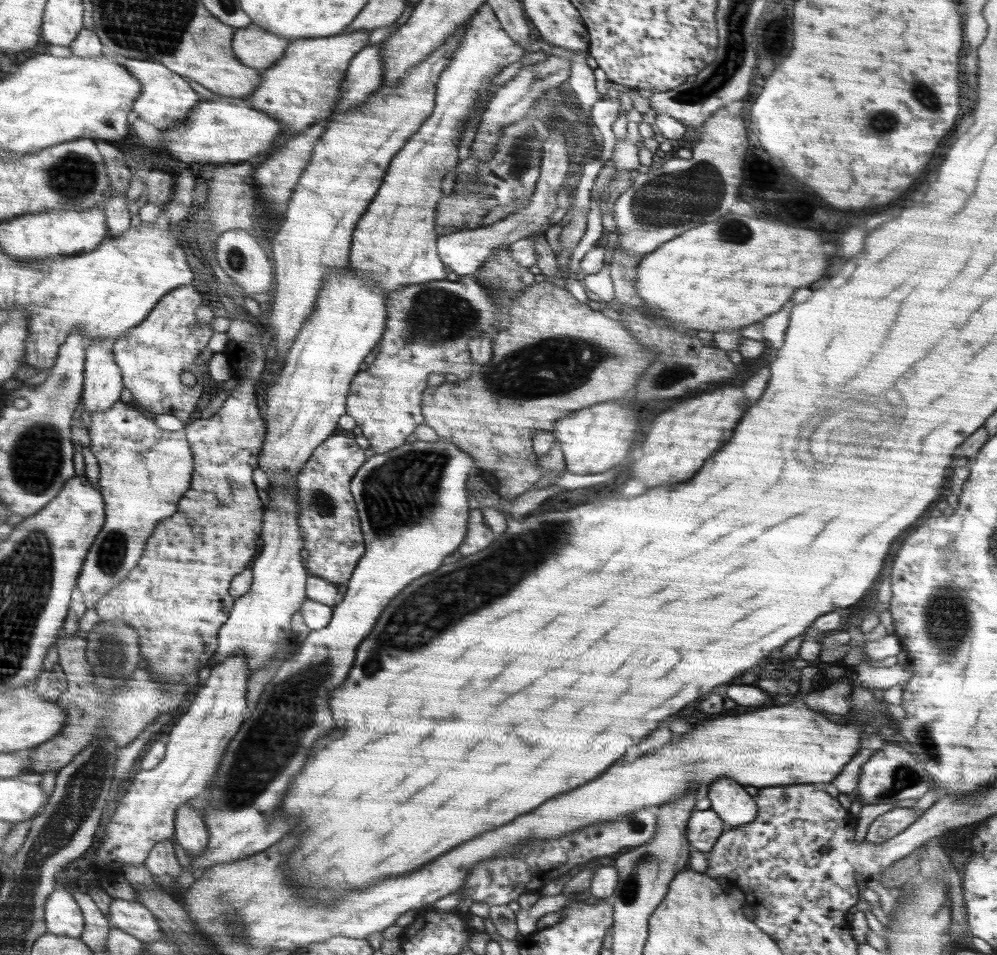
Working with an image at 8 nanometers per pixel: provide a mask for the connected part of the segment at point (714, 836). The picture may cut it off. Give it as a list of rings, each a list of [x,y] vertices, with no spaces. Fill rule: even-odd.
[[[694,810],[687,825],[687,838],[697,851],[708,853],[725,831],[724,821],[714,810]]]

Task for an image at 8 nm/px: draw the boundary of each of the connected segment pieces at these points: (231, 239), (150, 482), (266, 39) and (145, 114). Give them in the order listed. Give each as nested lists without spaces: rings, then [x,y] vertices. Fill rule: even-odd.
[[[235,230],[223,232],[216,240],[215,252],[217,264],[231,279],[232,284],[241,287],[241,294],[245,294],[246,297],[252,298],[252,296],[247,295],[252,294],[252,292],[268,293],[268,291],[270,291],[270,286],[272,286],[272,282],[274,282],[274,280],[270,278],[270,276],[272,276],[272,266],[270,266],[270,260],[266,258],[264,250],[256,244],[256,240],[254,240],[252,234],[248,234],[248,232],[236,232]]]
[[[122,401],[105,412],[91,415],[90,450],[94,453],[100,469],[99,490],[106,500],[106,524],[95,538],[92,554],[88,555],[88,566],[84,566],[84,578],[79,578],[79,597],[85,608],[95,608],[97,603],[120,582],[127,580],[128,573],[138,564],[144,545],[160,520],[170,518],[178,506],[178,500],[190,486],[193,471],[191,445],[186,442],[184,430],[168,432],[160,429],[154,417]]]
[[[254,23],[247,28],[236,29],[231,46],[234,48],[236,59],[252,68],[270,68],[274,62],[283,58],[291,40],[280,35],[270,34]]]
[[[124,60],[124,66],[132,70],[132,75],[143,85],[143,90],[134,102],[134,110],[150,124],[156,128],[170,128],[174,124],[180,124],[186,118],[186,114],[200,102],[200,96],[188,86],[188,80],[172,69],[168,70],[160,62],[152,60]]]

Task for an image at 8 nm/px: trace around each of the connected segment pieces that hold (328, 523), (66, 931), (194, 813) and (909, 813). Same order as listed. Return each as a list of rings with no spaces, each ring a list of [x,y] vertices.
[[[333,433],[302,466],[295,482],[300,530],[307,548],[308,570],[331,583],[346,583],[364,556],[364,535],[351,493],[351,477],[366,462],[366,452],[348,436]]]
[[[69,887],[52,892],[46,902],[46,923],[48,932],[79,938],[85,924],[83,912],[71,895]]]
[[[180,806],[175,816],[175,838],[190,858],[208,844],[209,834],[200,816],[200,810],[192,806]]]
[[[894,808],[878,816],[868,828],[865,840],[880,844],[906,830],[919,817],[912,808]]]

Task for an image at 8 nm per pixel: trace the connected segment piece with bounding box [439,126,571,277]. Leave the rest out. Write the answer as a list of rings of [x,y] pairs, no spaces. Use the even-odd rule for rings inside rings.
[[[550,126],[548,128],[548,139],[543,146],[543,172],[529,203],[505,219],[500,219],[497,223],[485,227],[478,226],[475,229],[454,231],[452,234],[448,233],[439,238],[440,258],[455,274],[460,277],[474,276],[474,273],[478,273],[490,257],[496,255],[499,248],[509,246],[522,237],[530,237],[535,232],[546,231],[552,226],[549,216],[557,208],[557,192],[567,178],[566,174],[571,162],[566,154],[566,139],[564,139],[562,130]]]

